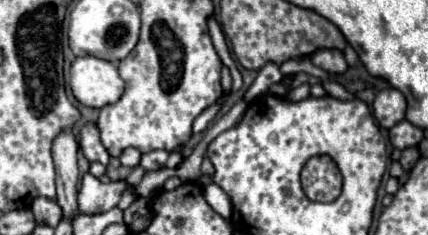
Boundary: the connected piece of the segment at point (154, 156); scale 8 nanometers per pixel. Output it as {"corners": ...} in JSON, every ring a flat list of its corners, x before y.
{"corners":[[150,151,150,153,144,153,142,155,142,167,146,171,158,171,158,169,164,169,166,165,166,159,168,159,168,153,166,151]]}

